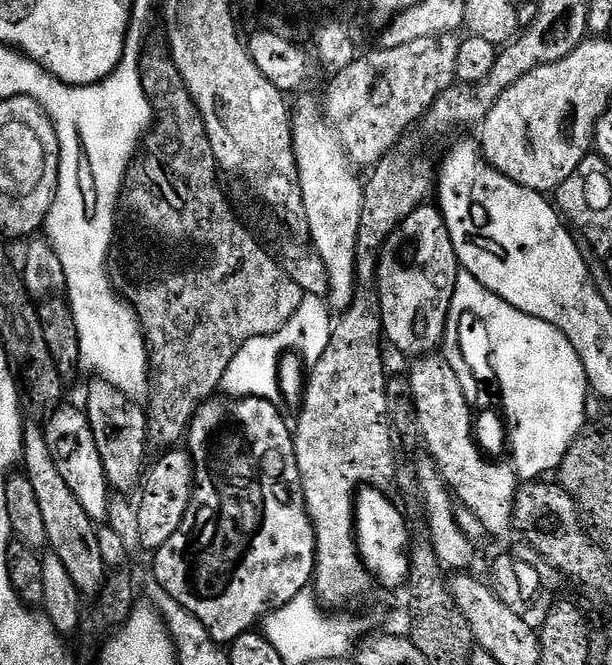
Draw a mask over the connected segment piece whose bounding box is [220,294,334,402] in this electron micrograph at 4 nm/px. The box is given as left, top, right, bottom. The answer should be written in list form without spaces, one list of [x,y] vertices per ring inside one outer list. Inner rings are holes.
[[[305,295],[294,318],[290,318],[290,322],[286,322],[286,326],[282,326],[280,331],[272,336],[256,336],[250,342],[246,342],[242,350],[238,350],[234,362],[230,362],[220,383],[222,392],[228,396],[236,396],[235,398],[255,398],[273,402],[279,401],[281,392],[286,399],[293,400],[293,402],[299,401],[306,380],[303,375],[299,376],[292,368],[284,368],[280,372],[284,351],[287,348],[293,348],[305,360],[305,365],[317,364],[332,337],[334,316],[331,314],[333,315],[323,295]]]

